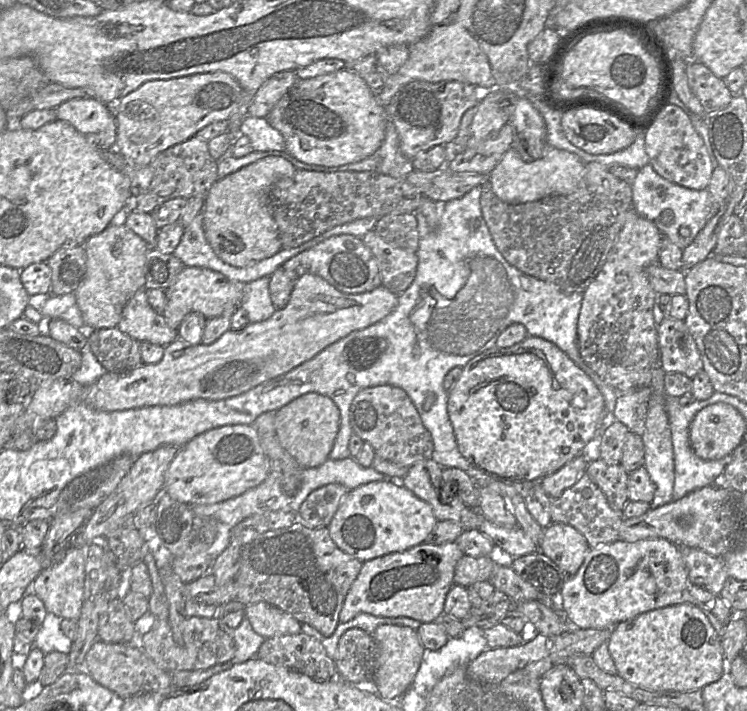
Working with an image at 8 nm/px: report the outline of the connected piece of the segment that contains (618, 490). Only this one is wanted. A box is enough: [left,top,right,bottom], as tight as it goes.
[585,460,628,511]

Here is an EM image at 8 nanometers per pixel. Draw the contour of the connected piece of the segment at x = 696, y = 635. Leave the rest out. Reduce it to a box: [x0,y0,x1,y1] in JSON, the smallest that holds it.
[608,604,728,692]

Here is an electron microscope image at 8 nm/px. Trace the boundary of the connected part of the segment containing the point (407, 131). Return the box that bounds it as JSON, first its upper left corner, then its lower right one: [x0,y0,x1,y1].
[385,80,481,160]

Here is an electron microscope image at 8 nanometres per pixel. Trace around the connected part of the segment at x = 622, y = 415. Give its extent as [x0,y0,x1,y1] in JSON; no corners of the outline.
[611,386,651,435]

